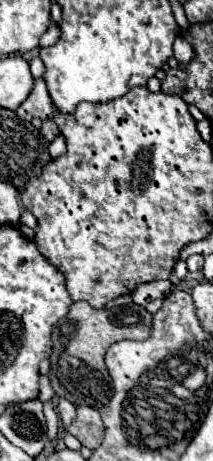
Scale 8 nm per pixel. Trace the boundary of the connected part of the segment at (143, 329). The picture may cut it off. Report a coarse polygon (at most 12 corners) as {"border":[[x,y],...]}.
{"border":[[74,302],[52,332],[50,384],[72,404],[104,406],[108,346],[150,336],[138,304]]}

